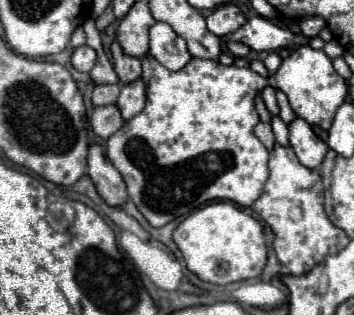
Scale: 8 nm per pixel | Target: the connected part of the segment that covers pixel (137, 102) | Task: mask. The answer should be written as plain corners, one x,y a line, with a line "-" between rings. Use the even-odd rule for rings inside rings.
141,80
121,88
121,94
117,98
117,108
123,116
123,120
129,120
135,114
139,114
143,110
143,106
145,106
145,88
143,88

